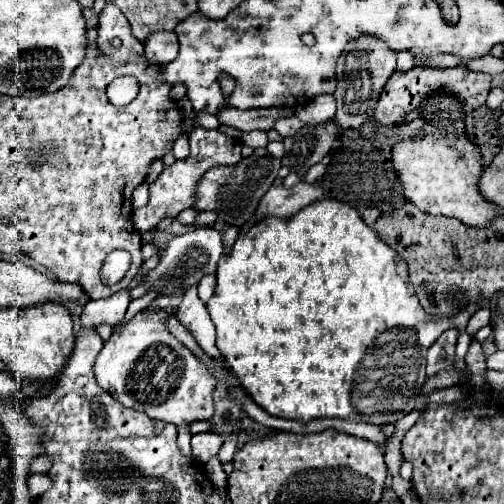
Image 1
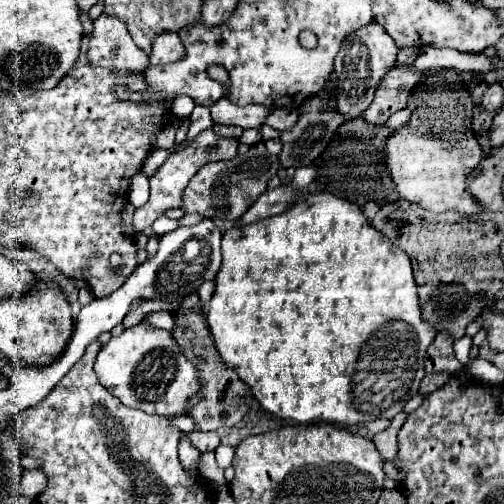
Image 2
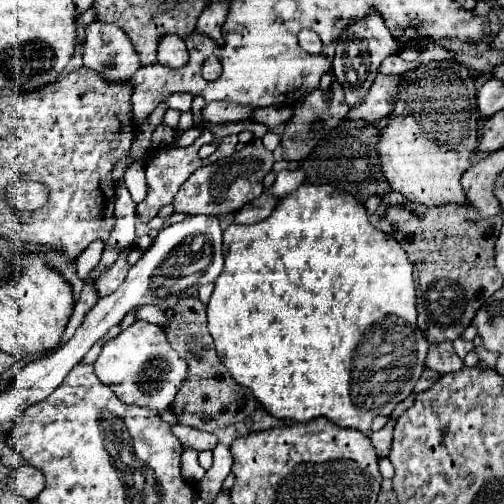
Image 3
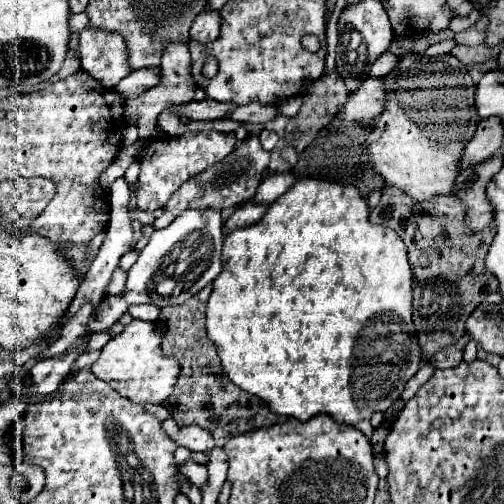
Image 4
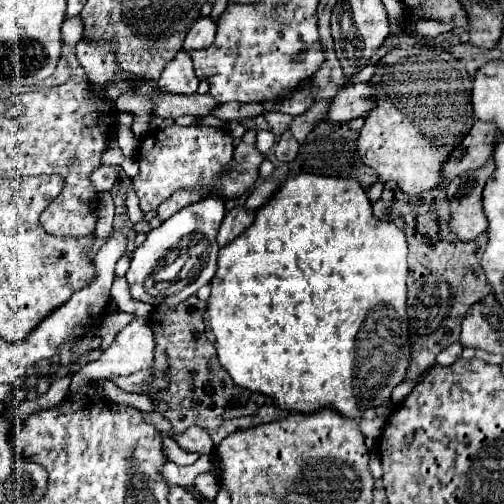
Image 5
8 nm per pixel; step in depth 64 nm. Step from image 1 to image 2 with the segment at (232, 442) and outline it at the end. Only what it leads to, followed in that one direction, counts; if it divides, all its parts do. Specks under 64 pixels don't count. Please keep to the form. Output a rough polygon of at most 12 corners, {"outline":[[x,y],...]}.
{"outline":[[220,444],[216,448],[216,462],[228,468],[234,458],[232,446]]}

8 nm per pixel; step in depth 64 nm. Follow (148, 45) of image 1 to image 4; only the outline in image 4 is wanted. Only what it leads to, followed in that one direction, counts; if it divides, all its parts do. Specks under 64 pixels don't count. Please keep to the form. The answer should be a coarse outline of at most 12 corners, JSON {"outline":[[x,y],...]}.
{"outline":[[188,44],[164,48],[162,82],[144,96],[128,98],[124,114],[138,118],[148,138],[168,104],[194,98]]}

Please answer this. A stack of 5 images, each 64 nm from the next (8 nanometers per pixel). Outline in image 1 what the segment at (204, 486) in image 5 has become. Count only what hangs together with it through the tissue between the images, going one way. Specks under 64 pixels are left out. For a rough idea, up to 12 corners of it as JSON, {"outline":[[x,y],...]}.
{"outline":[[150,304],[94,374],[122,406],[178,428],[212,418],[216,378]]}

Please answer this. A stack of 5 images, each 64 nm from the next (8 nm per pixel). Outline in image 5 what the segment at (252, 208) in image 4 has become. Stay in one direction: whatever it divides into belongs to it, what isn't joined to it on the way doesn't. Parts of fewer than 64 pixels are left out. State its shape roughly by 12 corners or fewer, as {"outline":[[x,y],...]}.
{"outline":[[246,206],[232,208],[218,230],[218,244],[232,242],[252,222]]}

